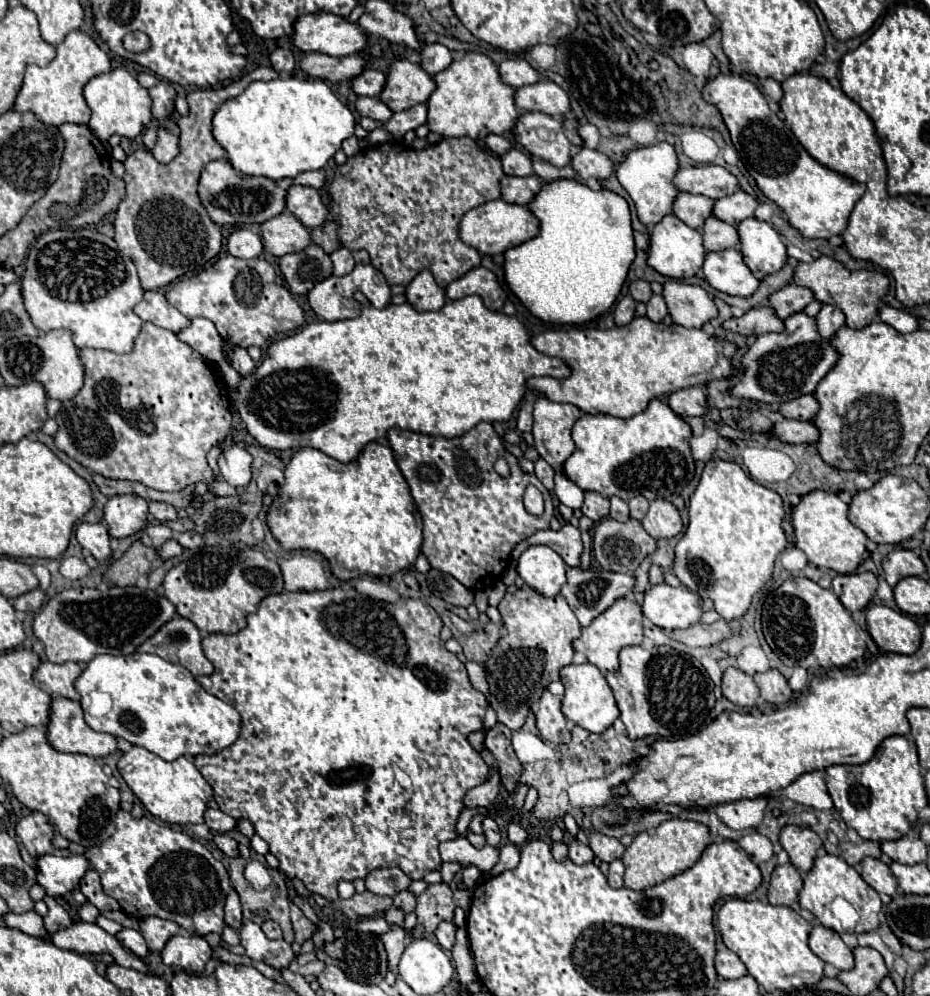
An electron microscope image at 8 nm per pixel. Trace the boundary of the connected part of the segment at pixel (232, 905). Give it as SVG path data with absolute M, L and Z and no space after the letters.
M229 892L227 900L225 900L225 924L231 926L233 930L239 930L243 922L243 916L241 916L241 902L239 902L239 896L237 892Z

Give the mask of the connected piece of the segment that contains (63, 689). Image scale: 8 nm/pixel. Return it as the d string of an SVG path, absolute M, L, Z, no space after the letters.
M41 662L41 666L37 668L33 680L41 690L47 690L47 694L51 694L53 698L63 696L63 698L71 698L71 700L79 700L79 692L75 690L75 680L81 674L81 666L73 664L73 662L65 662L65 664L51 664L51 662Z

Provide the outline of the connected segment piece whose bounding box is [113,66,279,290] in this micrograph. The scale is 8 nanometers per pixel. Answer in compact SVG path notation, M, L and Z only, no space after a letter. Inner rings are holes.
M259 66L253 72L245 74L241 80L231 82L227 88L203 88L203 90L193 90L187 94L187 102L191 108L189 116L179 116L177 124L181 128L181 136L179 136L179 148L181 154L177 158L173 158L169 164L159 164L153 154L149 150L137 150L131 156L127 156L125 164L125 198L119 202L119 210L115 216L115 242L119 244L119 248L123 250L123 254L127 254L135 266L137 266L137 274L141 278L141 286L145 290L159 290L165 288L167 284L171 284L173 280L177 280L179 276L185 276L189 272L199 270L201 266L205 266L211 258L215 258L221 252L221 244L223 244L223 232L221 228L209 218L207 208L201 204L201 198L197 194L197 182L199 182L199 172L203 170L203 166L211 160L221 160L225 156L223 146L213 138L213 114L215 110L231 100L233 96L239 96L253 80L275 80L279 78L279 74L273 68L267 66ZM141 212L141 240L137 234L137 216Z

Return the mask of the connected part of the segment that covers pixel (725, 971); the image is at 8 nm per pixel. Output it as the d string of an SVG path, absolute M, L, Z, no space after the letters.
M725 946L717 950L717 958L715 958L715 968L717 968L717 974L725 980L735 980L735 978L741 978L747 974L747 968L745 964L739 960L737 954L733 954L731 950L727 950Z

